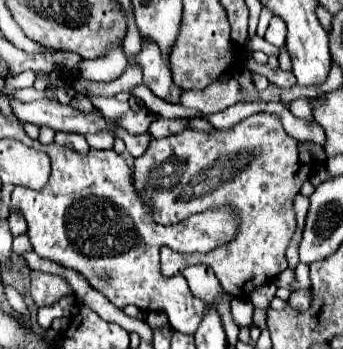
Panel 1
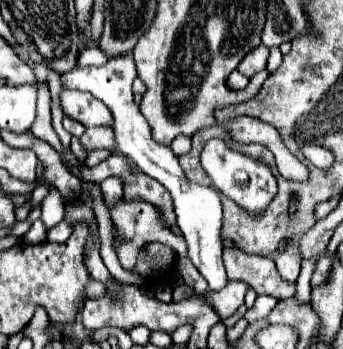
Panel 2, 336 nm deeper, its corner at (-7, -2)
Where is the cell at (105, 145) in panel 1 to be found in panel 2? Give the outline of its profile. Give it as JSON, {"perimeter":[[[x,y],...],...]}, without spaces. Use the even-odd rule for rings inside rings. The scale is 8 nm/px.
{"perimeter":[[[119,200],[119,204],[115,208],[111,208],[111,218],[113,218],[113,226],[119,228],[119,248],[117,248],[117,258],[119,258],[119,264],[125,268],[125,270],[133,270],[135,268],[135,260],[137,260],[137,252],[141,246],[145,246],[147,242],[161,242],[169,248],[173,248],[177,252],[177,256],[187,256],[187,244],[183,244],[183,238],[181,236],[175,236],[171,230],[167,230],[165,226],[161,226],[161,220],[159,220],[159,210],[155,210],[151,204],[147,202],[123,202]]]}

